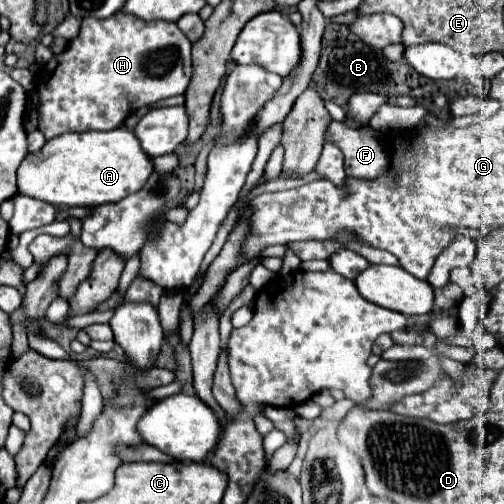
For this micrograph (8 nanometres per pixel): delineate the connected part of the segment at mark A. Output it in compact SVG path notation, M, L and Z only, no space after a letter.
M123 125L113 131L65 133L51 139L39 153L29 153L21 161L17 185L19 193L47 201L55 207L99 207L137 193L151 173L151 157L141 149L135 133Z

